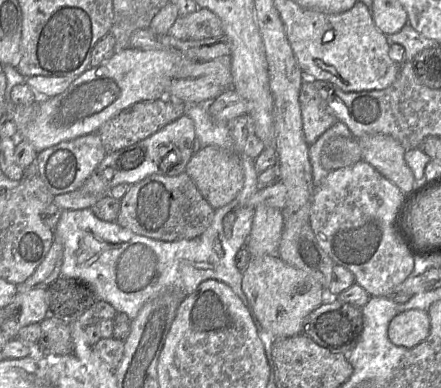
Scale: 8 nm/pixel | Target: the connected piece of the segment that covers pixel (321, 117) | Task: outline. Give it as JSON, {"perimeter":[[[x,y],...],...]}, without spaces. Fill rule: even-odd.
{"perimeter":[[[315,79],[304,80],[299,92],[303,136],[308,145],[313,144],[321,134],[338,122],[313,80]]]}

